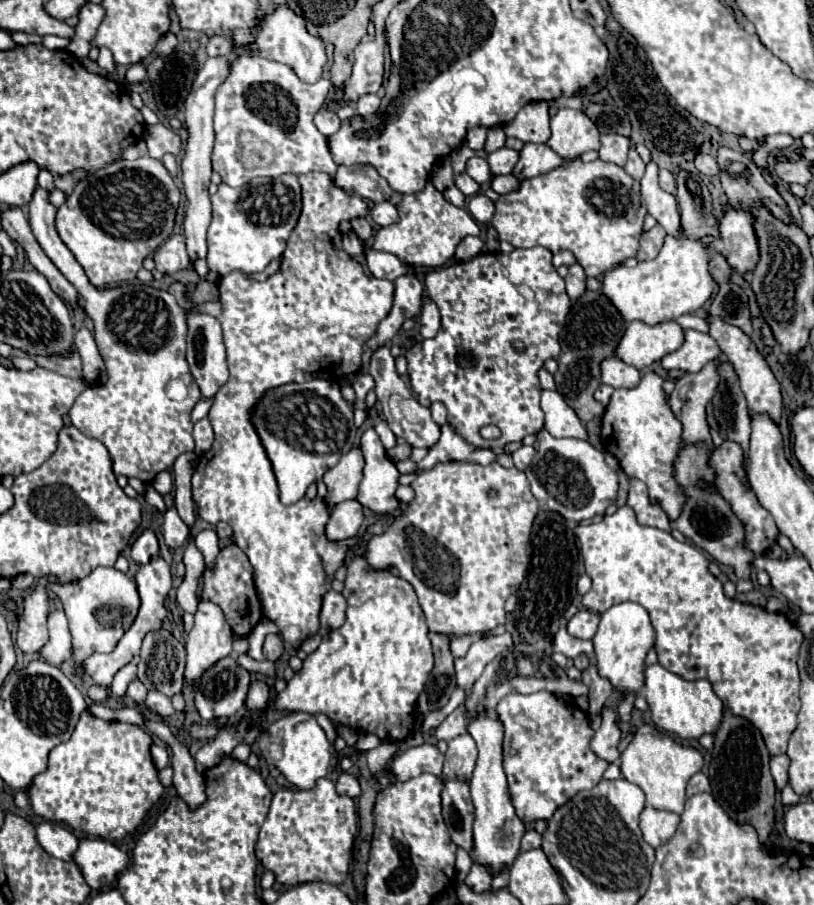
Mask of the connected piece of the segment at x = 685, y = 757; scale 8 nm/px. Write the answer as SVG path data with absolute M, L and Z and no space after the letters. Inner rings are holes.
M640 725L628 743L628 747L622 753L622 777L630 783L638 785L646 793L646 803L654 809L666 809L672 813L682 813L686 803L686 785L688 779L698 773L704 765L702 755L692 749L676 743L662 731L658 731L652 725Z

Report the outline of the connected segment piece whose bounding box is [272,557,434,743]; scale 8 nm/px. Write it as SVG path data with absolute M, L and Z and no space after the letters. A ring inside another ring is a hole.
M354 557L350 561L342 595L348 601L346 623L324 637L318 649L304 659L302 669L286 681L286 689L276 695L272 707L276 711L322 713L332 721L334 727L346 725L356 733L378 735L380 741L384 741L388 733L388 741L402 743L414 729L416 699L424 689L424 683L434 665L428 625L418 597L406 579L390 571L370 569L364 557Z

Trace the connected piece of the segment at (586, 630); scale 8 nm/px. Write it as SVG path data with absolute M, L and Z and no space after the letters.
M580 609L570 621L568 621L568 633L578 639L592 639L596 635L600 615L592 613L588 609Z

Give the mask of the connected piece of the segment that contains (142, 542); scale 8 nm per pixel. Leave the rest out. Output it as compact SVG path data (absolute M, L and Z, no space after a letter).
M144 531L132 545L132 559L140 565L148 563L154 555L158 555L158 539L154 531Z

